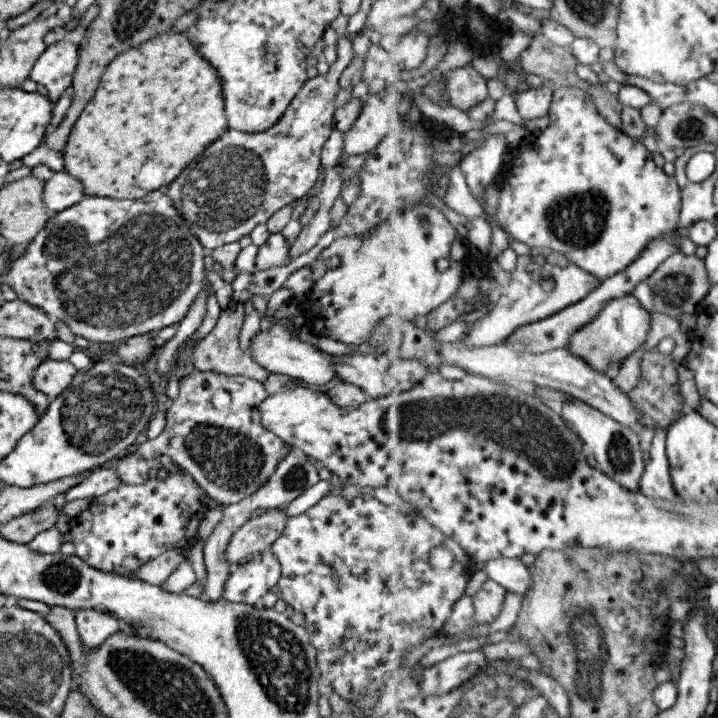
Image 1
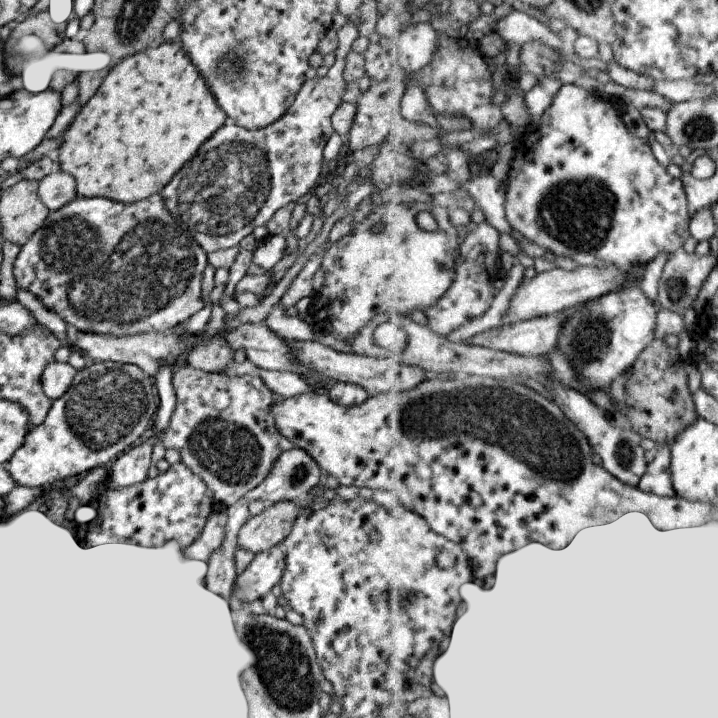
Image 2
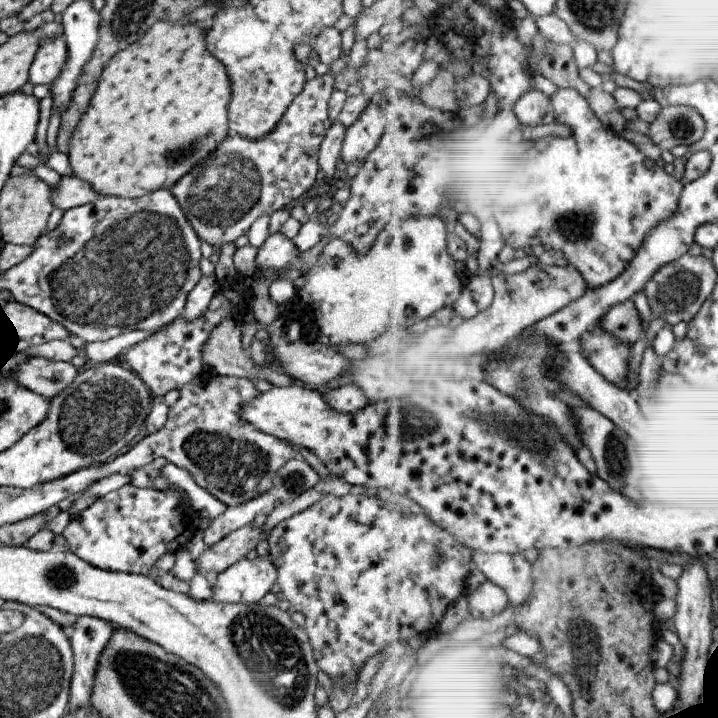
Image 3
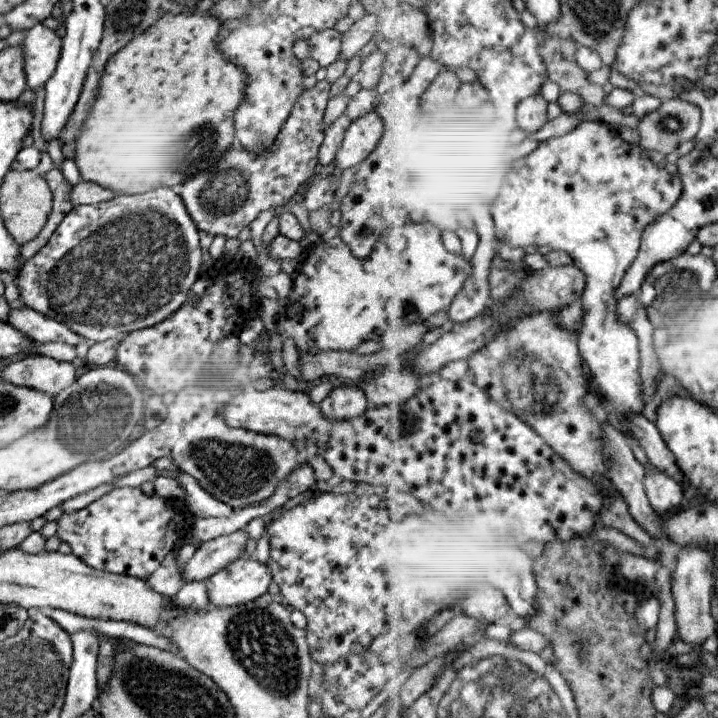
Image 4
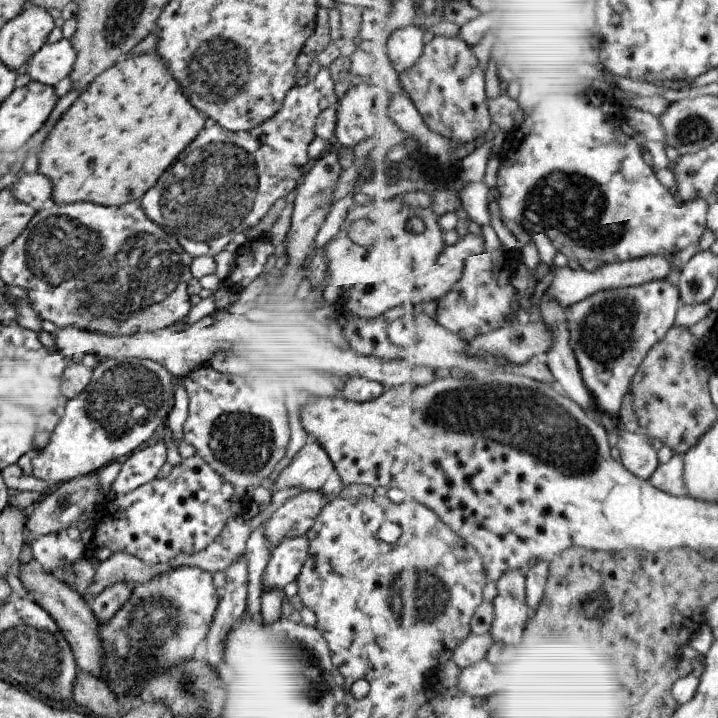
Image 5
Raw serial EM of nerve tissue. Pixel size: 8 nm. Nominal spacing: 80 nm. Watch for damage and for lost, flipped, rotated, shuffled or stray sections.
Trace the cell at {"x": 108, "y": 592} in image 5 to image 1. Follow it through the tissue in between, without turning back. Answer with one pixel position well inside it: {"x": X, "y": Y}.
{"x": 92, "y": 626}

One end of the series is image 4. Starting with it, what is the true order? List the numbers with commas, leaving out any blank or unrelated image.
4, 3, 1, 2, 5

